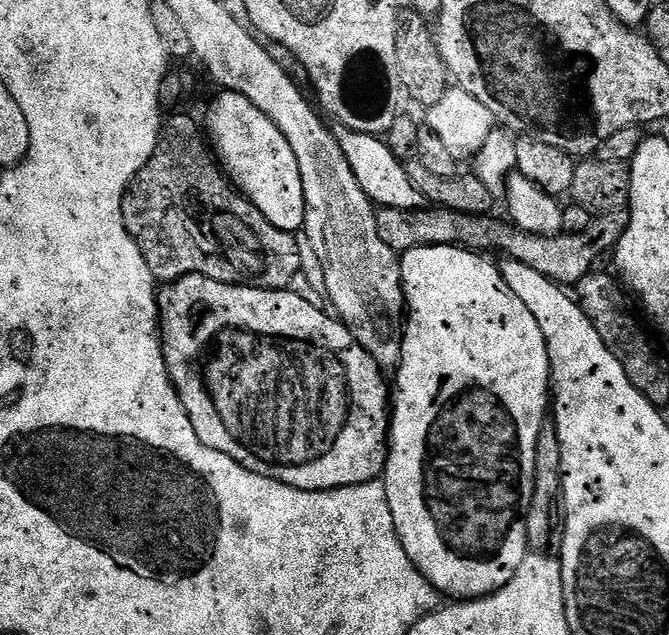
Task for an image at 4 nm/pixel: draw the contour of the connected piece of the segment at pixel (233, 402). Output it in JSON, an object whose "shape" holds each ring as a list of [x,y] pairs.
{"shape":[[[184,276],[181,280],[173,280],[167,286],[161,287],[158,292],[158,323],[160,326],[160,338],[164,346],[164,361],[168,367],[168,377],[172,379],[172,385],[175,386],[177,394],[180,396],[182,406],[186,410],[186,414],[190,418],[190,422],[194,426],[194,434],[198,434],[198,438],[206,446],[210,446],[214,450],[218,450],[222,454],[226,454],[230,458],[234,458],[234,462],[238,462],[246,470],[250,470],[254,474],[262,474],[271,480],[282,482],[291,488],[298,490],[306,490],[307,492],[328,492],[332,488],[349,488],[355,484],[365,484],[371,480],[378,480],[383,477],[384,467],[388,461],[388,445],[390,443],[390,384],[384,381],[385,373],[376,365],[374,358],[370,358],[370,354],[366,354],[366,350],[355,340],[352,332],[347,328],[335,315],[323,312],[320,308],[315,308],[313,301],[306,296],[299,296],[287,290],[277,290],[275,288],[254,288],[243,284],[223,284],[222,282],[214,282],[205,276]]]}

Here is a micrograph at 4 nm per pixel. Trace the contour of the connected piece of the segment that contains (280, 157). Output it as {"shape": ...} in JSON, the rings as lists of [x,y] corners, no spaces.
{"shape":[[[224,90],[219,94],[221,96],[208,108],[208,128],[206,124],[206,136],[210,141],[211,147],[214,149],[214,155],[220,167],[224,169],[228,179],[236,185],[237,189],[239,189],[243,195],[247,196],[248,201],[263,214],[266,218],[266,222],[278,226],[278,230],[286,230],[293,234],[299,233],[304,226],[304,191],[302,190],[302,174],[298,174],[298,158],[294,158],[294,150],[290,150],[290,142],[286,142],[286,134],[282,134],[282,130],[278,130],[278,126],[274,126],[274,122],[270,117],[266,114],[262,114],[262,110],[258,110],[258,106],[254,106],[250,102],[250,98],[246,98],[240,92]]]}

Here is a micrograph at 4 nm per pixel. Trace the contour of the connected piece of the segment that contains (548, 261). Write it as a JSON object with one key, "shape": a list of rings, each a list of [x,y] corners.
{"shape":[[[425,206],[423,208],[411,208],[408,212],[401,208],[376,208],[376,221],[378,222],[378,234],[386,246],[393,248],[396,253],[403,254],[415,248],[428,248],[432,244],[451,244],[453,246],[463,246],[478,253],[492,254],[492,251],[501,252],[501,257],[517,260],[530,270],[538,270],[546,279],[552,280],[561,286],[575,286],[583,276],[593,271],[596,259],[603,252],[611,253],[615,249],[616,243],[622,238],[622,234],[628,225],[627,211],[602,212],[593,219],[592,224],[582,233],[564,232],[560,235],[540,236],[538,233],[528,233],[519,231],[515,224],[505,222],[505,224],[495,224],[491,215],[487,216],[467,216],[461,212],[452,212],[449,208],[438,208],[435,206]]]}

